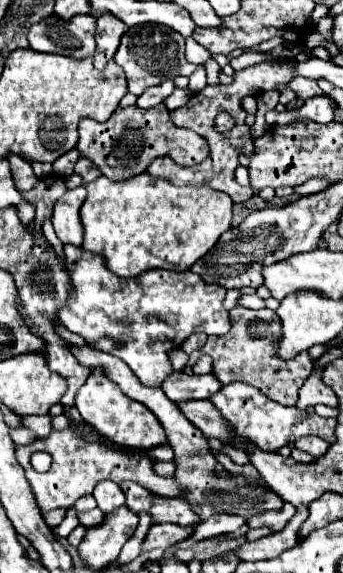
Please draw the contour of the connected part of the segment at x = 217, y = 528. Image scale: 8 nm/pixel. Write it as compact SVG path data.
M215 514L215 516L207 518L207 520L203 520L201 526L197 526L197 530L195 530L195 534L191 538L175 544L174 547L176 549L187 549L197 541L205 540L205 538L233 534L243 524L245 524L245 518L237 518L237 516L229 516L229 514Z

